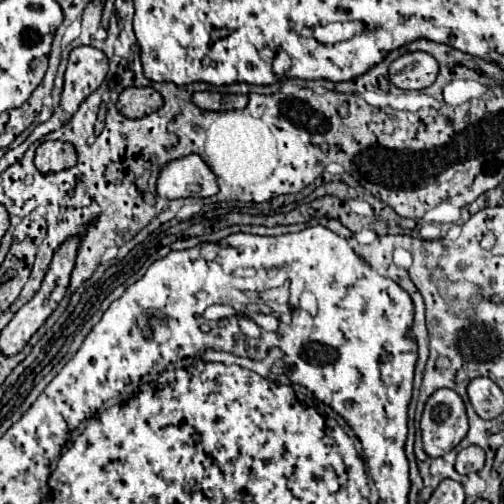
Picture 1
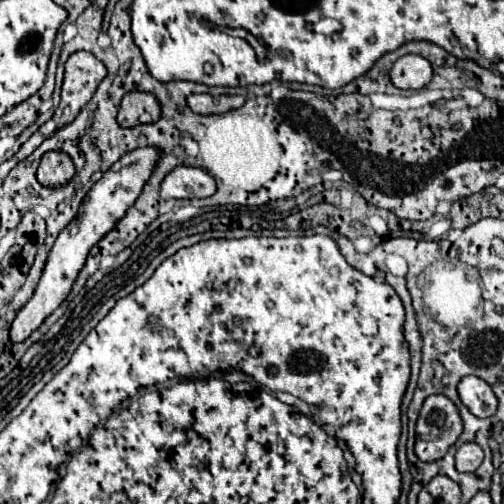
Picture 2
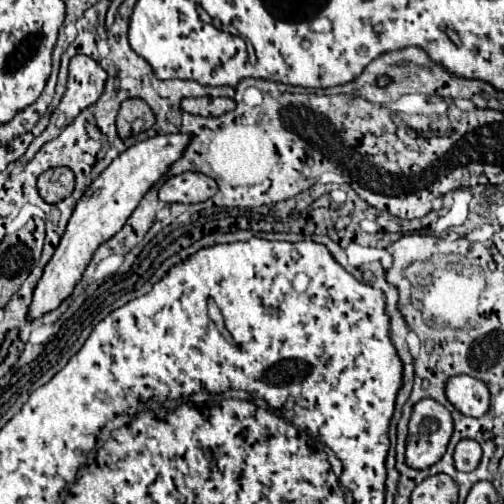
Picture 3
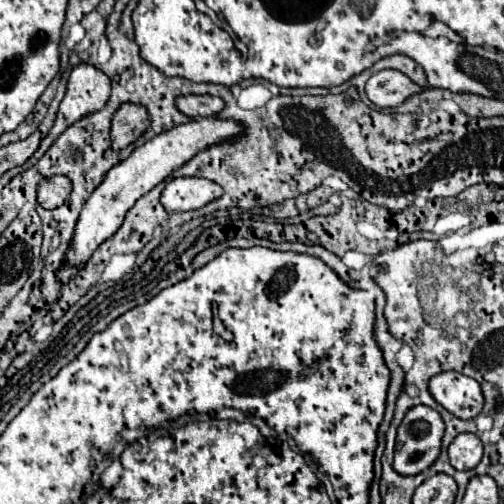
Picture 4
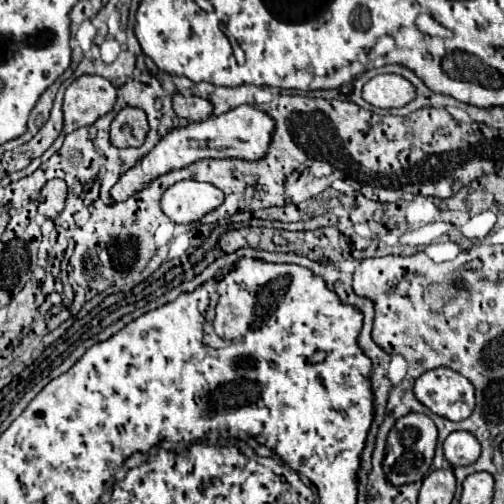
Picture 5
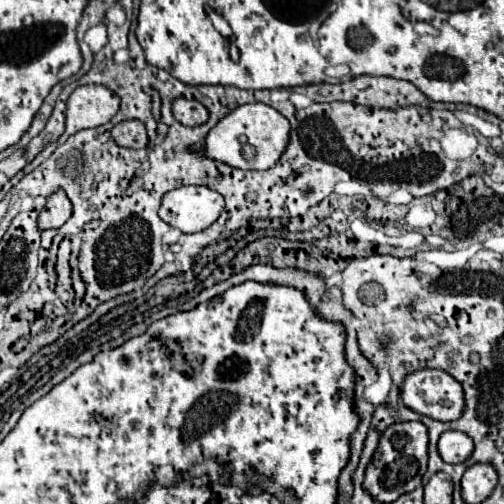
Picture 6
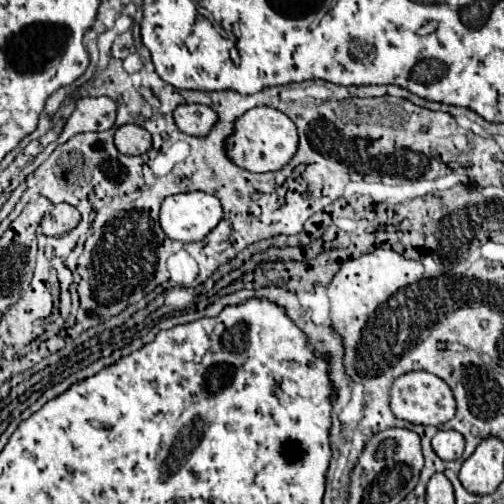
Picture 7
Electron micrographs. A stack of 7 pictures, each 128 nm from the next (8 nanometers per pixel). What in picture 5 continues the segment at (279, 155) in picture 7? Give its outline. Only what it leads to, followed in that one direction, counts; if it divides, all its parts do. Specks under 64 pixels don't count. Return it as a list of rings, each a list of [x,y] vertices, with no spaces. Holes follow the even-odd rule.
[[[242,104],[238,108],[232,108],[224,114],[220,114],[220,116],[210,116],[204,122],[188,124],[186,128],[174,128],[172,132],[168,132],[168,136],[164,136],[154,146],[154,150],[148,156],[144,156],[144,160],[140,160],[140,164],[136,168],[128,170],[118,180],[118,184],[112,188],[112,198],[114,200],[126,200],[128,196],[132,196],[140,188],[144,188],[152,178],[166,174],[170,170],[176,170],[176,168],[190,166],[190,164],[204,160],[204,158],[260,160],[266,156],[274,128],[276,128],[274,118],[268,116],[266,112],[258,110],[252,104]]]

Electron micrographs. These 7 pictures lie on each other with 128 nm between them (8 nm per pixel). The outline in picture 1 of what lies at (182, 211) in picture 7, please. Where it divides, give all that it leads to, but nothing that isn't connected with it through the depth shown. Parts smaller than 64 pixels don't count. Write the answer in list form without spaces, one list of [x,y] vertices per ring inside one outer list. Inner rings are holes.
[[[196,154],[172,160],[166,164],[158,178],[158,194],[166,200],[174,198],[208,198],[218,192],[216,176]]]

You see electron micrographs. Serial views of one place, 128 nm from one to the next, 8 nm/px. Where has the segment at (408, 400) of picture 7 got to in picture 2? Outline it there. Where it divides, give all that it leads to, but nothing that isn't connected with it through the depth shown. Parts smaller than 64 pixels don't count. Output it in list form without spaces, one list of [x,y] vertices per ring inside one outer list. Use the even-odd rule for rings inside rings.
[[[464,376],[458,382],[458,396],[462,404],[478,418],[488,418],[498,408],[498,400],[492,388],[478,376]]]

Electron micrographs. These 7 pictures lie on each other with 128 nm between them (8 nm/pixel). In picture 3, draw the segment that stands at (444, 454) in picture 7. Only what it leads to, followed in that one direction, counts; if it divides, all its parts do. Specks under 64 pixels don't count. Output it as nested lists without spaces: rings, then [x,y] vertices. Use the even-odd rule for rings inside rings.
[[[460,440],[454,450],[454,466],[460,472],[472,472],[482,458],[482,448],[476,440]]]

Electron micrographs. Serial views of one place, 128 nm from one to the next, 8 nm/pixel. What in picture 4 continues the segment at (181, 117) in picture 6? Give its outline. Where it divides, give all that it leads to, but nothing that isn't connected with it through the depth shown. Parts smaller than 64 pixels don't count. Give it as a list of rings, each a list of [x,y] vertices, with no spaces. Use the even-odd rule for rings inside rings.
[[[208,94],[206,96],[178,96],[176,108],[188,118],[202,118],[202,116],[216,116],[224,108],[224,102],[222,98],[208,96]]]

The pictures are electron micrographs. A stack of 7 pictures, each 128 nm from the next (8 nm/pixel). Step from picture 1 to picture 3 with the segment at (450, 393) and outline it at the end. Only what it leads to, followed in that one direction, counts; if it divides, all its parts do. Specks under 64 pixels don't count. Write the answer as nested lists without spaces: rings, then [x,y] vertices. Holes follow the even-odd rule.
[[[420,400],[408,422],[406,464],[416,470],[436,464],[448,446],[454,424],[450,412],[436,400]]]

